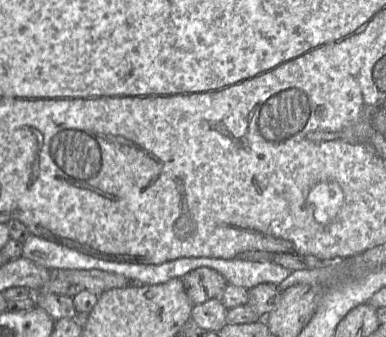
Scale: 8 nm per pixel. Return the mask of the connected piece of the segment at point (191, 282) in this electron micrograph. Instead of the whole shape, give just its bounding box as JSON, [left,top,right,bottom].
[182,267,228,305]

